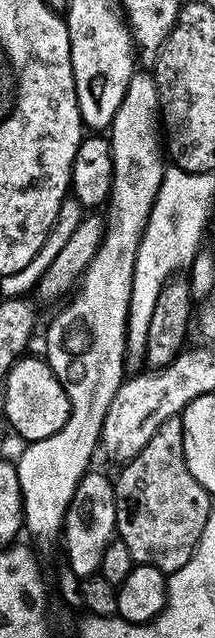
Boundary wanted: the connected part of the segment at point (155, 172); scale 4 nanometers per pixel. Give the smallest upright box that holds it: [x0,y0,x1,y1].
[16,72,167,546]

